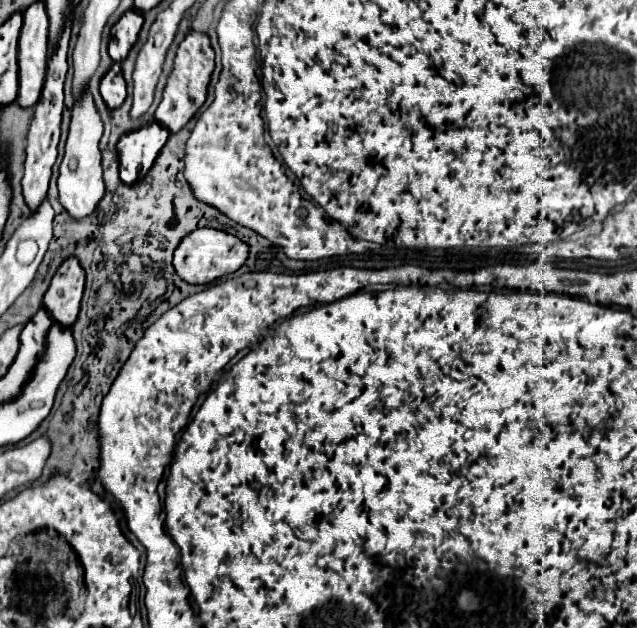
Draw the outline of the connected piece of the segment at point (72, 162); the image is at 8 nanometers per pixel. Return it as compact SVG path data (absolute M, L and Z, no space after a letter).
M82 92L78 102L74 102L72 116L70 116L70 132L66 140L66 152L60 164L58 176L58 192L60 202L74 218L84 218L94 212L100 198L104 196L104 180L102 180L102 164L100 164L100 148L98 142L102 138L102 120L94 106L94 98L88 92Z

